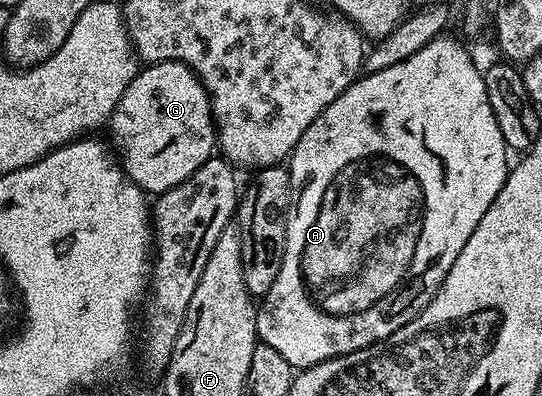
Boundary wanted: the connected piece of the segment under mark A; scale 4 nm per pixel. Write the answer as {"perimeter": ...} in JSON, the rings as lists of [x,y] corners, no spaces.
{"perimeter":[[[448,34],[431,40],[422,46],[422,50],[418,50],[418,54],[410,54],[406,62],[398,62],[398,66],[386,66],[386,70],[368,72],[357,78],[343,94],[334,98],[330,106],[326,106],[326,110],[322,110],[322,114],[318,114],[318,118],[314,118],[314,122],[310,122],[306,134],[302,134],[287,161],[290,207],[284,221],[286,242],[278,278],[274,278],[274,286],[270,286],[256,310],[259,343],[278,350],[293,370],[303,370],[318,362],[371,348],[395,337],[436,295],[450,266],[454,266],[454,258],[458,258],[458,254],[462,254],[462,246],[470,242],[474,226],[482,222],[482,214],[486,214],[486,210],[490,210],[490,202],[498,198],[498,190],[502,190],[510,171],[508,155],[508,143],[502,138],[502,130],[498,130],[494,110],[488,101],[484,72],[472,61],[471,54],[458,41],[451,40]]]}

